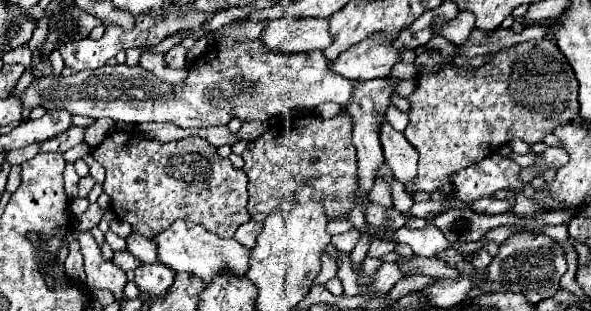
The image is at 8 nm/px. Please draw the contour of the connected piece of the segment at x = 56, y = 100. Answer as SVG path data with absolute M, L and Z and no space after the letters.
M229 38L215 44L219 44L219 54L211 50L197 58L189 68L189 76L183 86L169 86L139 66L105 64L93 72L77 72L69 78L45 76L25 90L23 104L29 110L41 104L47 110L65 108L71 114L89 118L111 118L115 122L131 124L169 120L177 126L193 128L225 126L231 118L239 118L241 122L269 120L271 116L295 108L315 110L323 102L337 102L345 106L351 98L355 80L335 74L319 50L275 54L259 40L235 42Z

